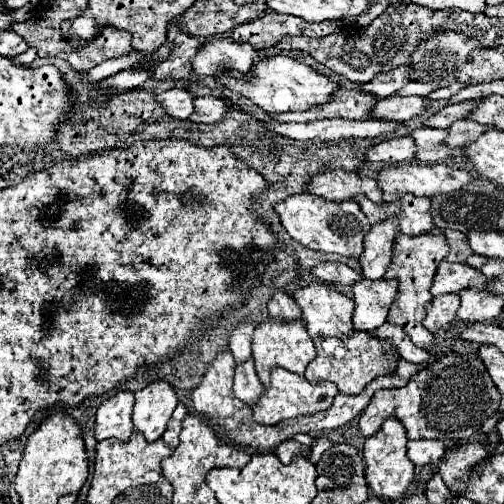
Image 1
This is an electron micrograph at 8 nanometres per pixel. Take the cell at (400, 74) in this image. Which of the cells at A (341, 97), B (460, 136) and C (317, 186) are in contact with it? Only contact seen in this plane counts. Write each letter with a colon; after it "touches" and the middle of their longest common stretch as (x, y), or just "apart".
A: touches (370, 93)
B: apart
C: apart

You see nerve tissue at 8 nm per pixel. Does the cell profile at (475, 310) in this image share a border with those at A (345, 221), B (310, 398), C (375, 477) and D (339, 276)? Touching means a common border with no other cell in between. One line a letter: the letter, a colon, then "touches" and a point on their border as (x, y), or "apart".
A: apart
B: apart
C: apart
D: apart

